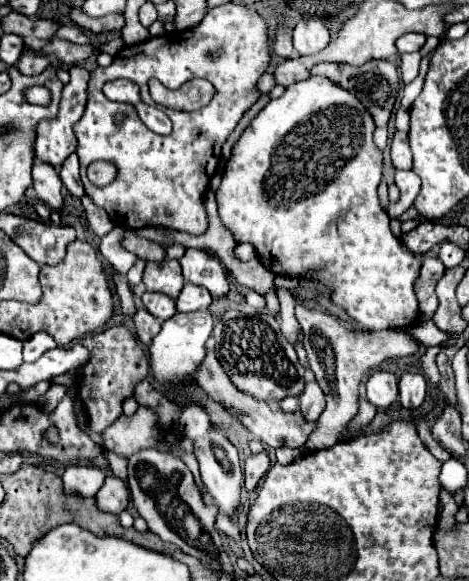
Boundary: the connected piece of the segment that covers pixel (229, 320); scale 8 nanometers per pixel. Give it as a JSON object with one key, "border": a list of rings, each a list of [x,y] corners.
{"border":[[[227,310],[213,328],[215,352],[221,366],[241,388],[257,400],[277,402],[287,396],[299,398],[305,388],[305,368],[301,366],[293,344],[279,328],[279,320],[269,314],[243,314],[239,310]]]}

